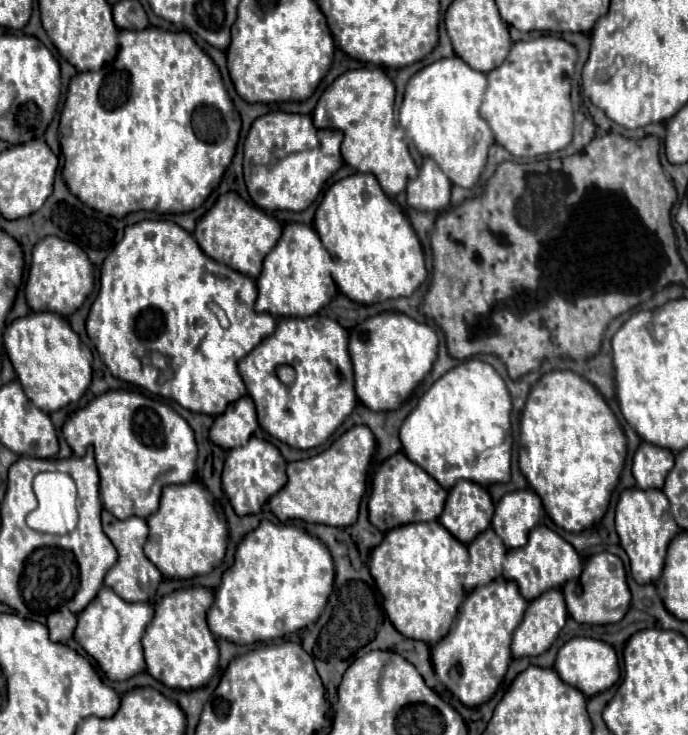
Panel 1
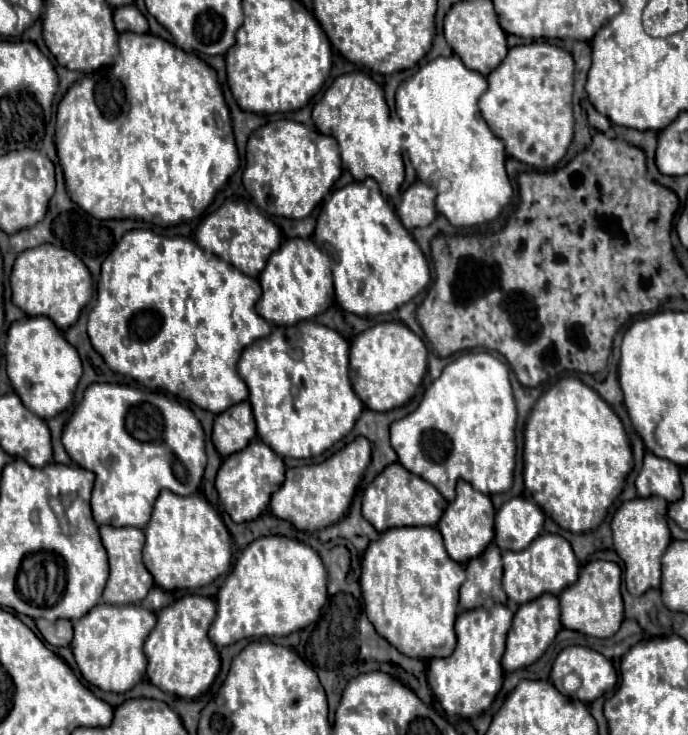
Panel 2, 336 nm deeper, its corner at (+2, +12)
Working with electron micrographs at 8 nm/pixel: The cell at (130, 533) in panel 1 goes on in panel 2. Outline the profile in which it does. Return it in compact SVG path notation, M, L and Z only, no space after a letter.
M99 526L103 548L109 554L109 580L103 590L105 604L139 604L147 592L153 588L153 576L143 568L141 552L145 546L145 534L139 528L113 528L113 526Z

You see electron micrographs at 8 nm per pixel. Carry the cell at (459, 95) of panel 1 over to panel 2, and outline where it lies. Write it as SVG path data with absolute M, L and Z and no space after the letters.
M459 56L435 58L421 66L411 78L403 80L395 94L395 110L405 128L405 150L409 160L417 172L419 182L437 190L435 208L443 214L451 226L469 228L485 222L493 222L513 200L513 186L505 172L505 146L493 132L487 128L481 112L479 112L479 96L487 90L487 80L479 72L471 72L459 60Z

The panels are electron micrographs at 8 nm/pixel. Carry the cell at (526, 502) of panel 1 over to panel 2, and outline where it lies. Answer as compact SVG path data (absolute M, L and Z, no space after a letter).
M513 498L495 518L495 544L499 550L523 550L543 532L545 514L529 498Z

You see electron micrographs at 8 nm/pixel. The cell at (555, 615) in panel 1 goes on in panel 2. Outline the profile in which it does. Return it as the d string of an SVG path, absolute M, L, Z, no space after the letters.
M539 596L539 600L531 600L527 604L517 606L513 614L513 624L507 634L507 648L501 660L501 666L505 674L511 674L519 668L527 668L533 662L537 662L547 646L555 640L557 632L561 630L561 620L559 620L559 600L555 596Z

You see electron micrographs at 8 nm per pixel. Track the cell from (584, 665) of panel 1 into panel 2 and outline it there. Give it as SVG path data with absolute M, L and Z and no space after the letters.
M569 646L565 648L555 664L553 664L553 670L551 670L551 684L565 696L569 698L575 698L575 700L581 700L585 704L593 702L595 698L603 696L605 692L613 690L618 684L618 675L613 664L601 656L599 652L591 650L591 648L583 648L583 646Z

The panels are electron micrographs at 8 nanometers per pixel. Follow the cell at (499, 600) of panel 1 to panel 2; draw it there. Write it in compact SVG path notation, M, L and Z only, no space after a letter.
M495 604L491 608L475 608L461 612L455 622L457 646L449 658L429 662L429 688L447 716L477 718L495 700L503 684L503 668L499 664L505 648L505 638L511 628L511 608Z

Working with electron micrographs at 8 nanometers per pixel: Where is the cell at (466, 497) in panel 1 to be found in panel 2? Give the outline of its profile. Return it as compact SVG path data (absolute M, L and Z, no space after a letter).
M461 480L457 484L457 498L443 512L443 516L437 524L437 530L441 532L441 536L445 540L445 548L447 548L447 554L451 560L455 560L459 564L467 564L467 560L481 556L495 538L495 508L493 508L491 498Z

